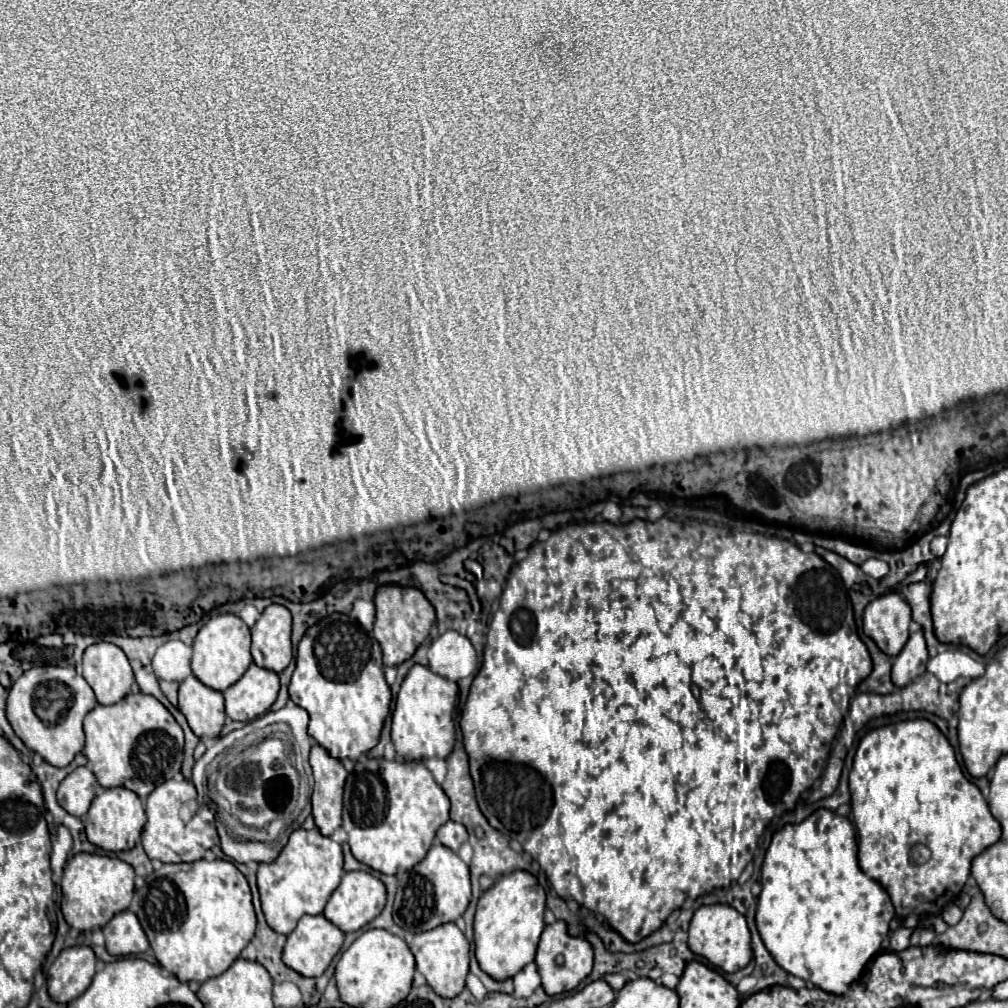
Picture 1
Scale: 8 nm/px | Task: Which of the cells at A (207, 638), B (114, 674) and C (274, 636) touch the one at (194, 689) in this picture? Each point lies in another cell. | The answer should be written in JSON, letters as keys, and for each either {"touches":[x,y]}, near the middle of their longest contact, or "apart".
{"A":{"touches":[206,684]},"B":"apart","C":"apart"}

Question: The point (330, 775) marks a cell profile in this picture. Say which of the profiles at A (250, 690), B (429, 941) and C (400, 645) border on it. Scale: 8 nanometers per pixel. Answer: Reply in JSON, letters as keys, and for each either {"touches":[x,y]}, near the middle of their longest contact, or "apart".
{"A":"apart","B":"apart","C":"apart"}

